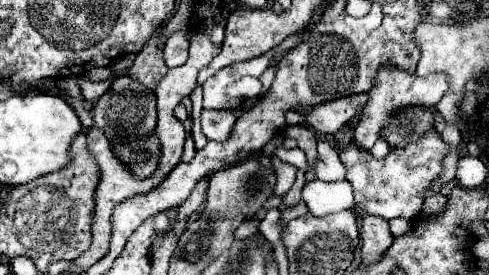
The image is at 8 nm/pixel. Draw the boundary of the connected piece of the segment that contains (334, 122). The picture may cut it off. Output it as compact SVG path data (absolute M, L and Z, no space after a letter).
M366 93L340 97L328 103L314 105L308 113L304 113L304 119L318 133L336 133L342 125L350 123L356 115L362 113L366 101L368 101Z

